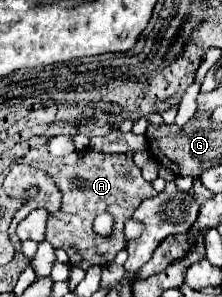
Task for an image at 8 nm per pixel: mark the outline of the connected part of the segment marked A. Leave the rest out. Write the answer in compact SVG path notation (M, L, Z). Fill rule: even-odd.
M40 146L38 150L28 152L18 162L24 162L32 168L46 172L54 180L56 188L58 188L58 180L66 180L58 188L62 194L62 206L58 212L48 216L46 240L54 248L66 250L70 262L84 270L88 270L90 266L110 264L116 252L126 248L126 240L122 234L124 220L134 214L134 210L140 206L142 200L156 196L156 190L152 188L152 184L142 178L140 168L126 154L102 154L86 148L82 152L72 152L64 158L52 158L46 146ZM100 212L108 212L116 216L116 230L106 238L96 234L92 228L92 222Z

